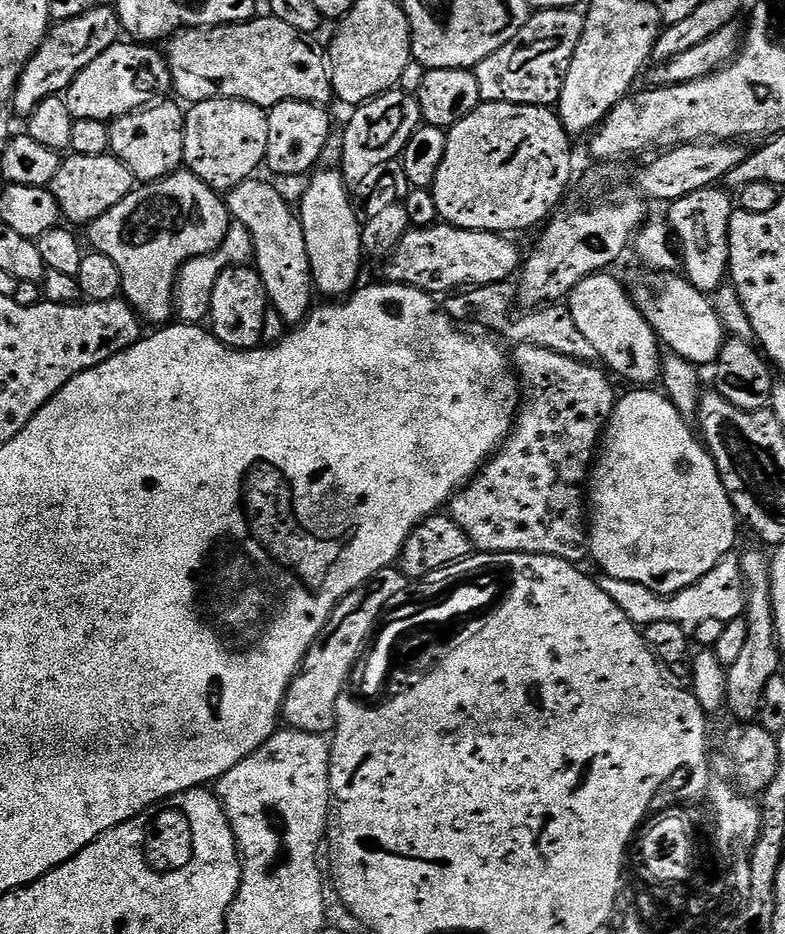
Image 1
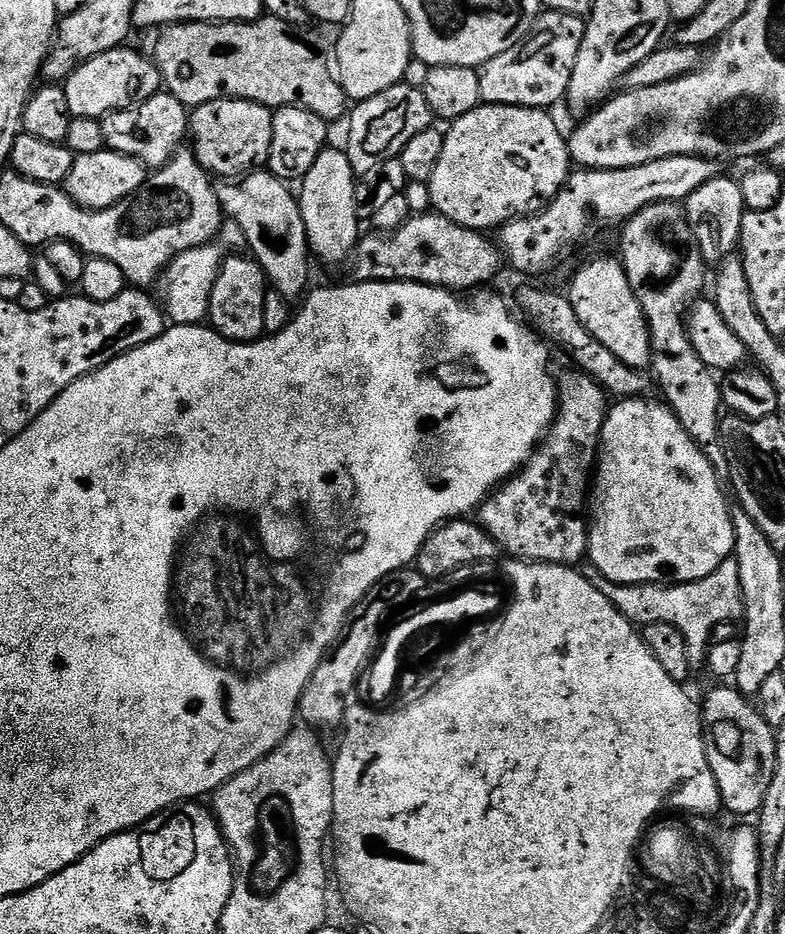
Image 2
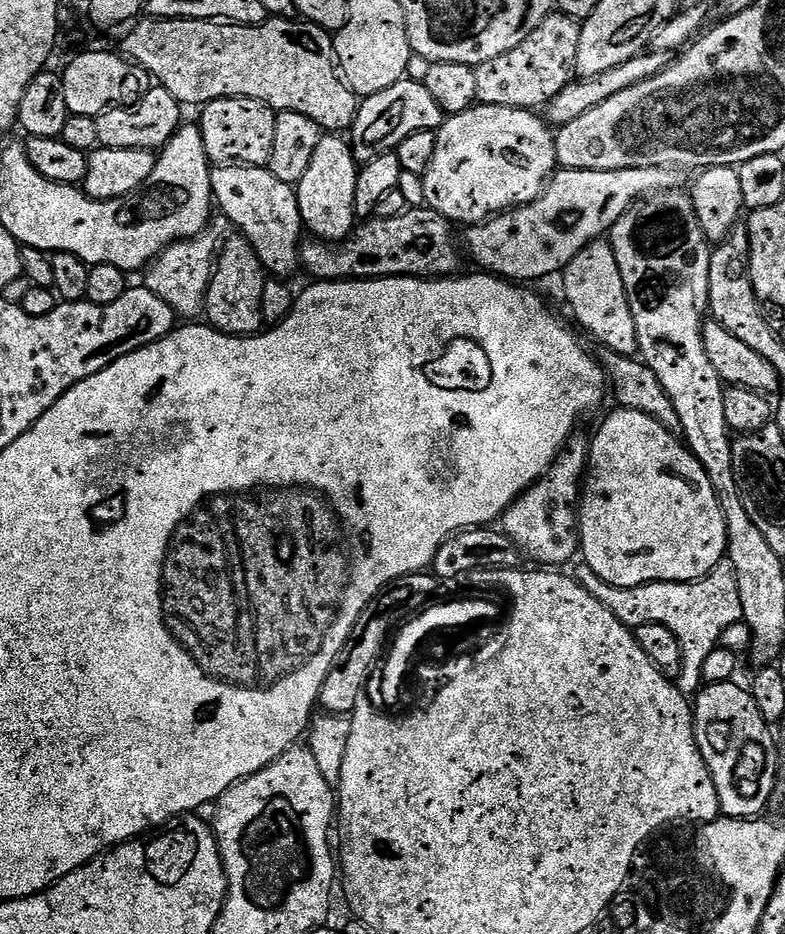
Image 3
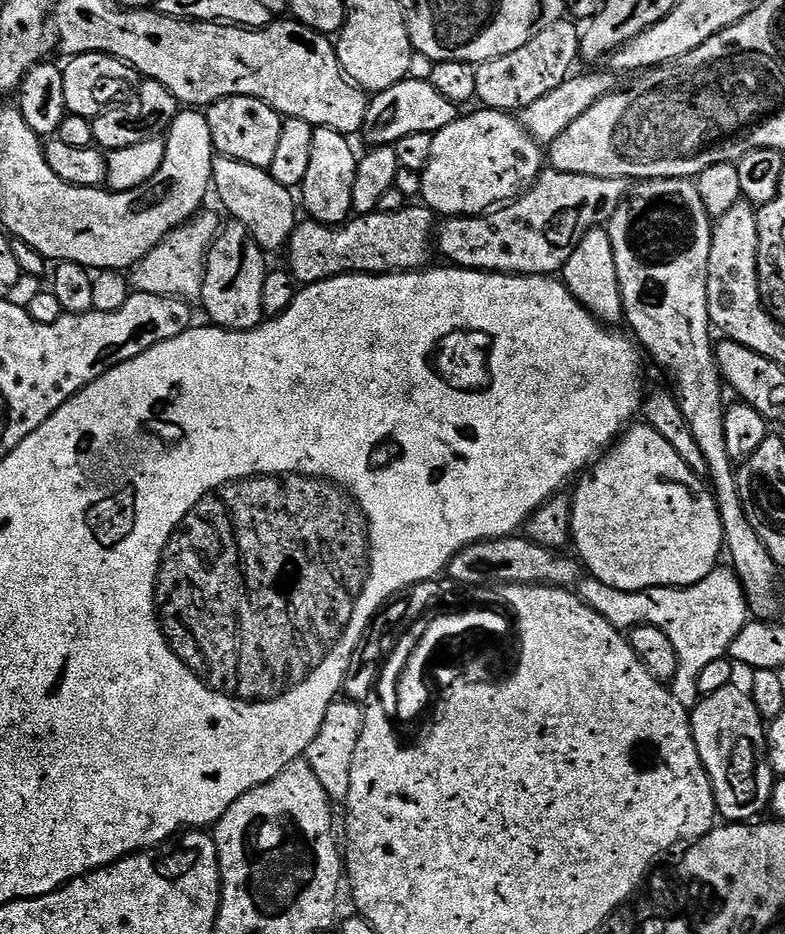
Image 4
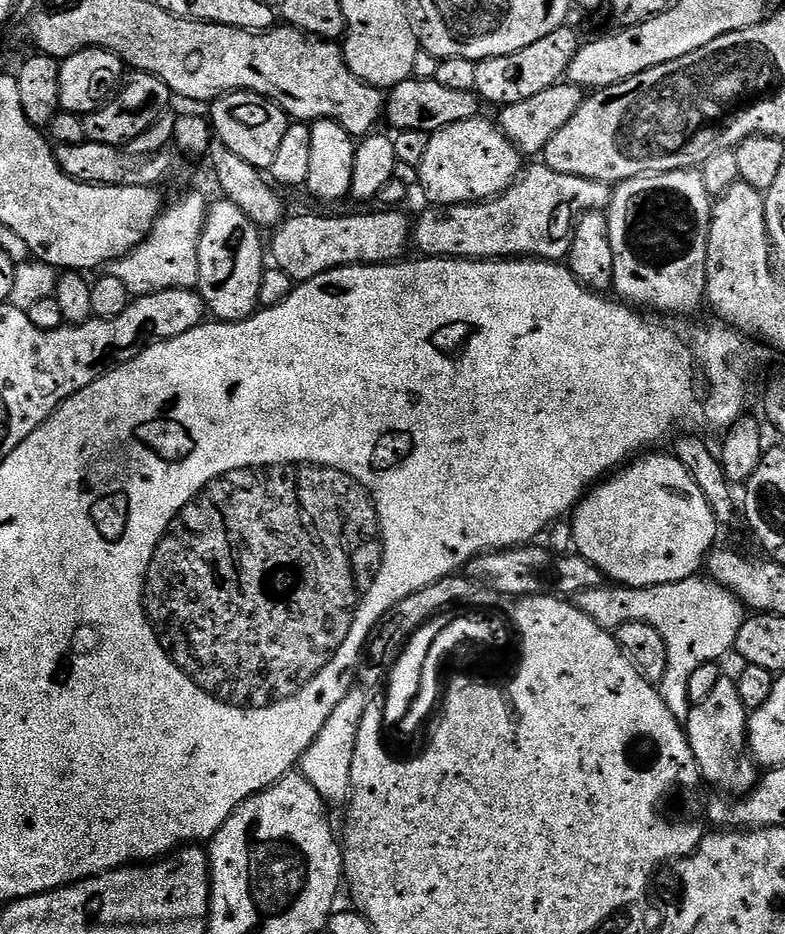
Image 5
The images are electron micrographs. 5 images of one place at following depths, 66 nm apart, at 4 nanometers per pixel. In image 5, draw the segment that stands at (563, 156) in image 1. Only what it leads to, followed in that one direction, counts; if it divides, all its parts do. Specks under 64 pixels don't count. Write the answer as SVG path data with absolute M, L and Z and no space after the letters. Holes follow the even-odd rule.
M483 118L454 122L431 133L426 158L418 169L420 184L436 206L474 204L502 195L522 172L522 153L508 141L495 123Z

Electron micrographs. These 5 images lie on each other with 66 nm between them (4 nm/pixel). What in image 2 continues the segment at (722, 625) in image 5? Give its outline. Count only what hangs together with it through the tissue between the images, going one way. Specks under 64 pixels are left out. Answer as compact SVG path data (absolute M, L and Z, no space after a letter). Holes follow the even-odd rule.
M729 558L714 570L705 580L696 580L693 584L615 584L606 578L594 567L589 567L586 572L591 584L598 586L610 602L614 602L616 609L627 620L637 626L666 622L674 626L689 642L696 642L709 635L710 629L717 628L720 624L735 621L741 615L740 579L738 578L738 562Z

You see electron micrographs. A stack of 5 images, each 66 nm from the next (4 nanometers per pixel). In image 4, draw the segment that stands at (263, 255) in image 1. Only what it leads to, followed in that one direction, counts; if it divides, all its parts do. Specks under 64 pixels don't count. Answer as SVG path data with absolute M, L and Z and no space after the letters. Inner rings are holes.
M217 155L212 162L211 187L214 196L224 203L223 211L228 211L235 223L246 226L265 253L272 254L279 248L281 251L287 245L298 223L298 200L292 197L295 196L293 189L282 186L282 182L274 182L271 171L229 156Z

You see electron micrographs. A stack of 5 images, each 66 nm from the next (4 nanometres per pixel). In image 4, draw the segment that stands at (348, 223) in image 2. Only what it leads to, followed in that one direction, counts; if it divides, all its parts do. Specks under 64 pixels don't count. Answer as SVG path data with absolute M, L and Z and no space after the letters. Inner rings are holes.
M318 128L314 134L314 150L310 154L310 170L306 170L306 178L302 185L304 200L302 196L302 208L308 211L307 215L316 220L319 224L335 224L337 226L344 223L353 215L352 195L354 194L354 174L356 173L356 161L358 152L352 149L353 141L340 132L335 132L329 128Z

